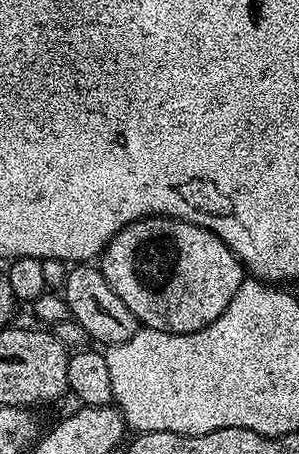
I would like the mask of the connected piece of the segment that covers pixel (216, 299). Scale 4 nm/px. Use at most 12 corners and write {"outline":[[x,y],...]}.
{"outline":[[139,218],[103,249],[146,329],[197,332],[245,277],[212,230]]}

